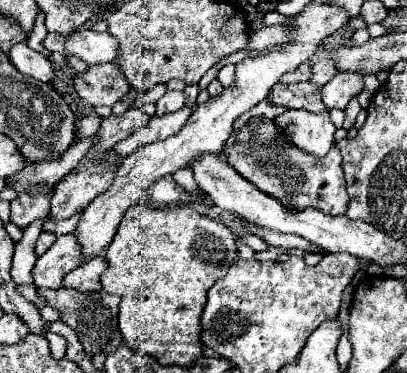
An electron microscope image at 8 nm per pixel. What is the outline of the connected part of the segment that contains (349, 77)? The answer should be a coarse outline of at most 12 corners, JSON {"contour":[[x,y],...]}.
{"contour":[[335,74],[323,88],[327,108],[345,108],[361,74]]}

